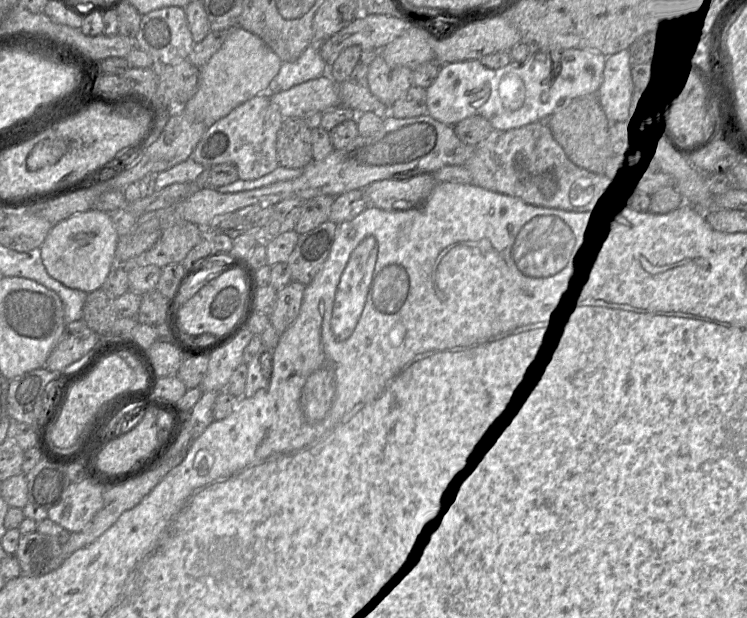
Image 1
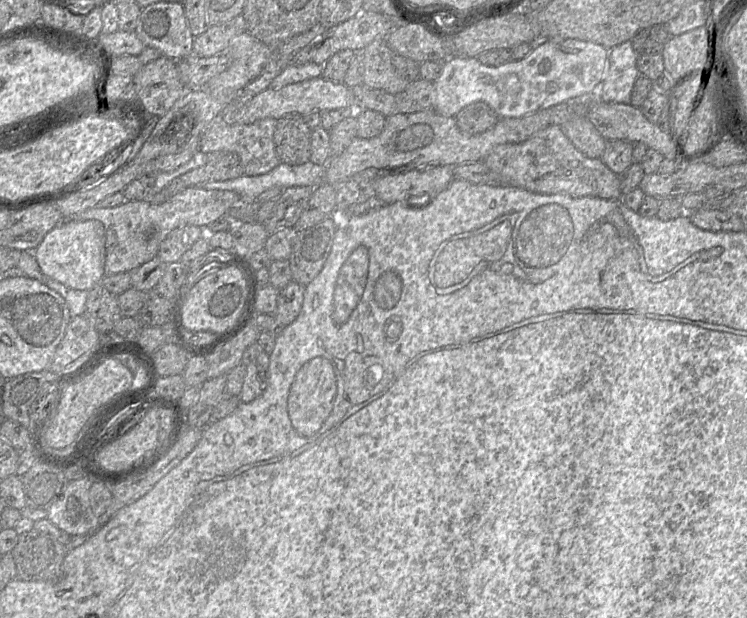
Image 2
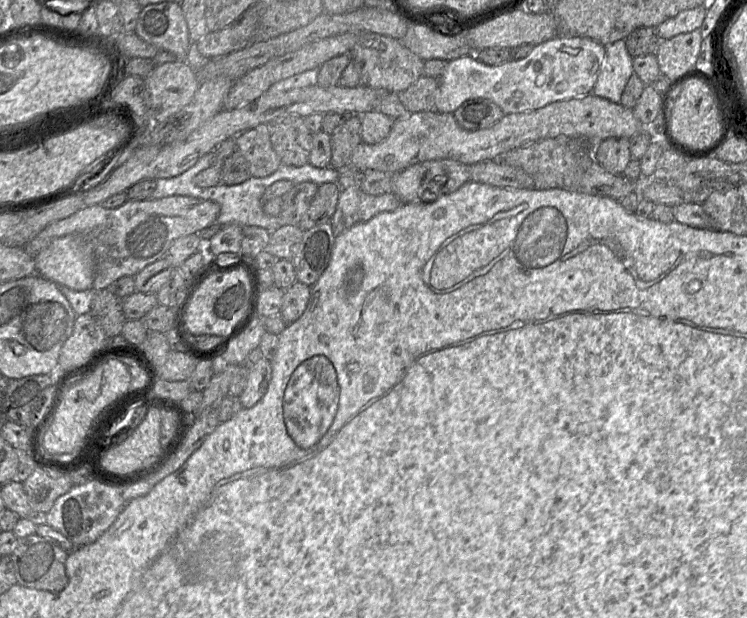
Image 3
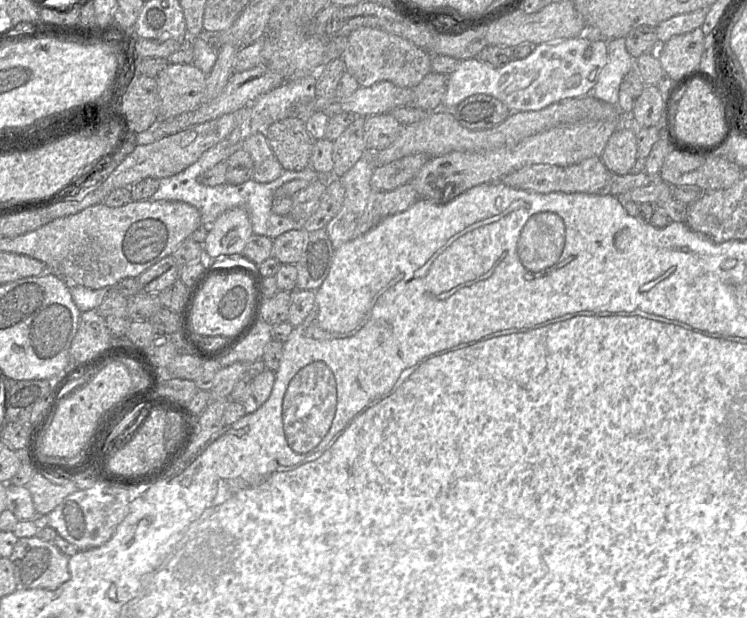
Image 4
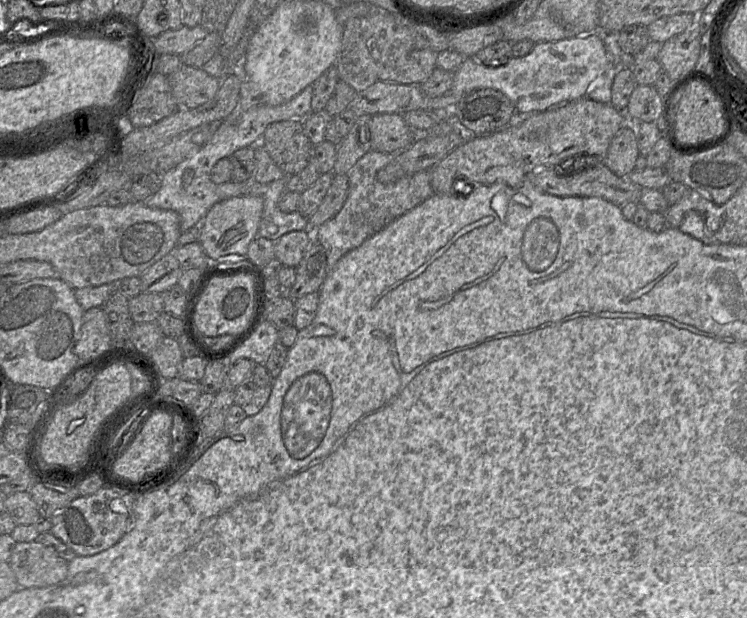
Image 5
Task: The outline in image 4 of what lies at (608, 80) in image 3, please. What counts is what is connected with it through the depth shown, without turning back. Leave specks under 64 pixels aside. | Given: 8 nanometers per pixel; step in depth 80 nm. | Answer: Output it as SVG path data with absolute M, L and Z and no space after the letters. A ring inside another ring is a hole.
M625 37L607 40L608 62L589 95L608 103L618 105L620 85L627 73L634 68L634 58L626 48Z

